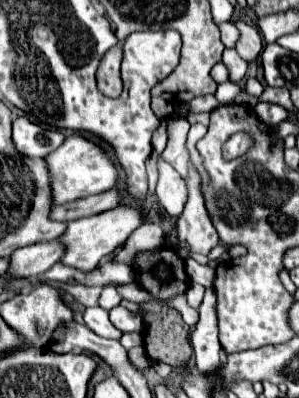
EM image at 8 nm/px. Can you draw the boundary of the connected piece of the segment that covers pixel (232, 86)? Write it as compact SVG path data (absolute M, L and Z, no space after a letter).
M226 81L226 83L220 83L218 85L218 91L216 91L216 99L220 101L220 103L234 103L236 101L236 97L240 95L240 91L242 91L242 87L238 85L238 83L232 83L232 81Z

